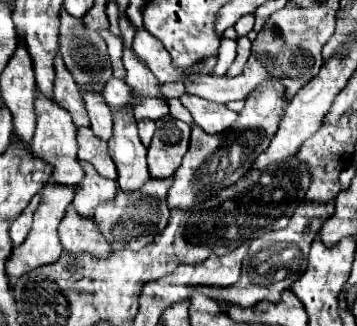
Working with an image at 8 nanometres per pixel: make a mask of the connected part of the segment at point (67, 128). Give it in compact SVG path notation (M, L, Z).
M42 94L36 96L36 132L30 142L30 150L32 150L32 154L36 154L36 158L40 158L52 166L50 182L70 186L70 188L80 186L80 182L84 178L84 170L76 160L76 152L78 152L76 124L72 122L72 116L64 108L60 108L56 102L44 98Z

